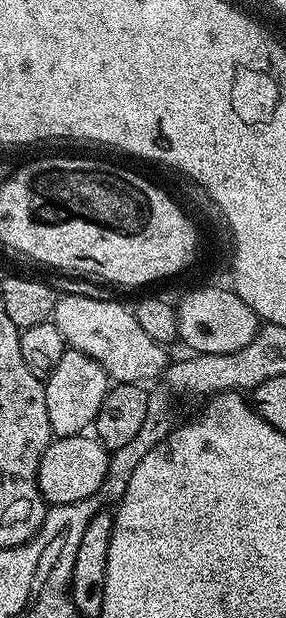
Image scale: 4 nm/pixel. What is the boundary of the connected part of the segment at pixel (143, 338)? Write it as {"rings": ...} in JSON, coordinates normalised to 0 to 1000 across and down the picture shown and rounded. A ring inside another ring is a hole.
{"rings":[[[287,476],[220,477],[199,484],[182,521],[255,568],[329,579],[402,620],[462,621],[549,613],[594,586],[584,565],[538,553],[483,524],[472,506],[444,503],[413,489]]]}

